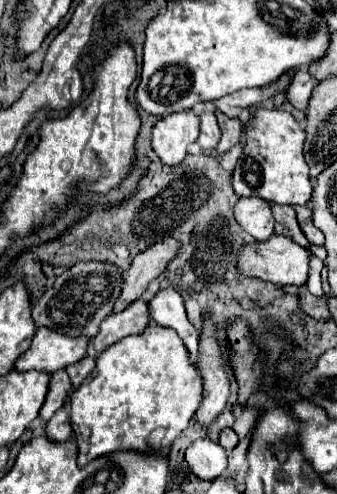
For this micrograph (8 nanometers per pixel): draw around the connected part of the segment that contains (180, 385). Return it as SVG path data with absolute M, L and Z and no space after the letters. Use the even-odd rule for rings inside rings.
M151 322L141 336L129 336L103 350L93 372L69 398L71 428L79 446L79 466L119 450L163 454L189 426L201 406L203 380L189 364L181 338Z

